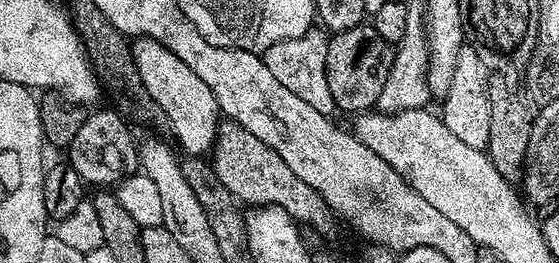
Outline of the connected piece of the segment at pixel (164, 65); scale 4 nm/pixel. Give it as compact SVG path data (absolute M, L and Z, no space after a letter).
M139 38L130 47L139 84L148 92L146 95L161 106L169 129L184 148L182 151L189 156L206 157L215 146L215 131L221 123L219 103L213 90L209 90L209 86L173 54L173 50L161 46L161 42Z

